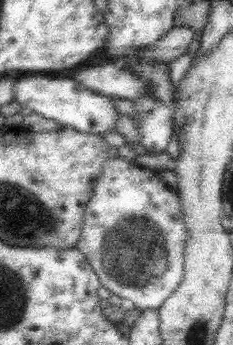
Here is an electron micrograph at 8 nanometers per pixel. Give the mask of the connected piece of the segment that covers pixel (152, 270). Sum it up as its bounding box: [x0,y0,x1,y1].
[77,157,187,309]

